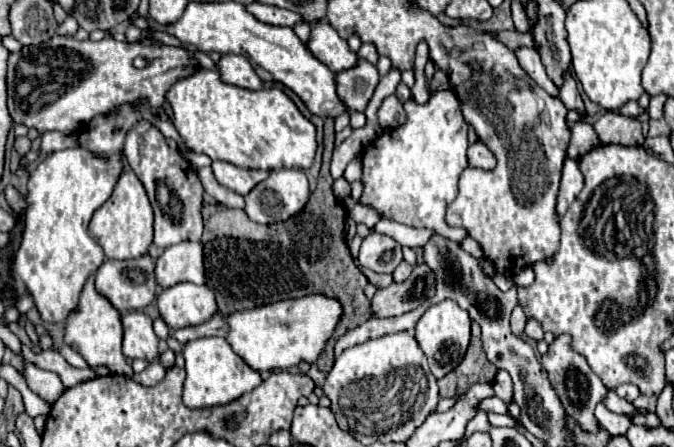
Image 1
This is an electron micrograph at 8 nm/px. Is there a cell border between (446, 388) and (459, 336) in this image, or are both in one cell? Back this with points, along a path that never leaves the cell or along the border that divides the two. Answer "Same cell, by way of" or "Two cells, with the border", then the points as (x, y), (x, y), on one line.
Two cells, with the border (438, 379), (452, 373), (463, 361), (470, 344), (472, 321)

